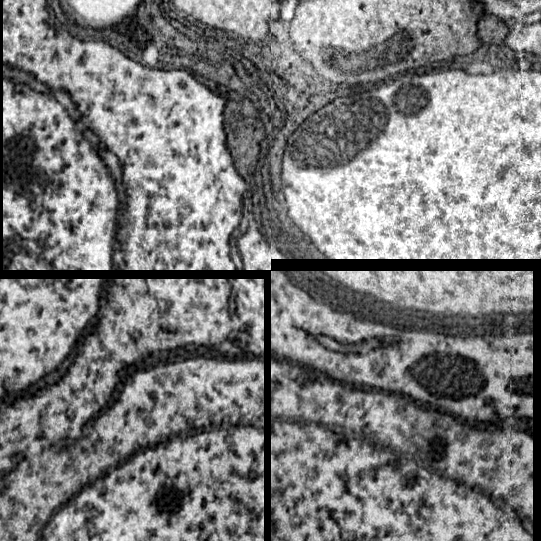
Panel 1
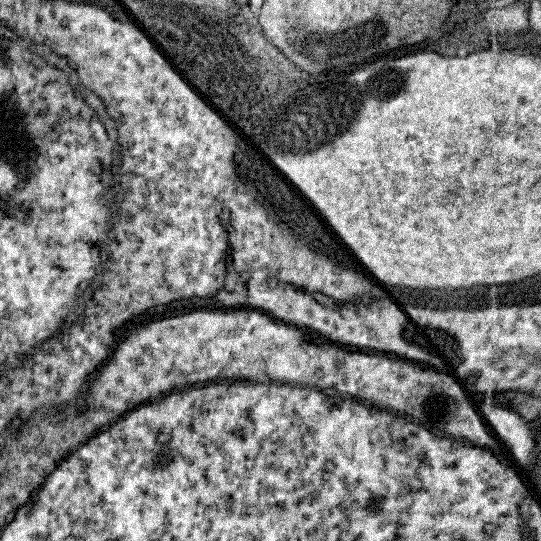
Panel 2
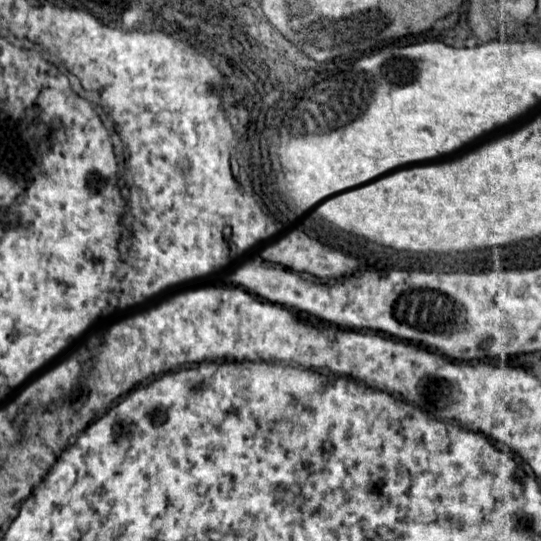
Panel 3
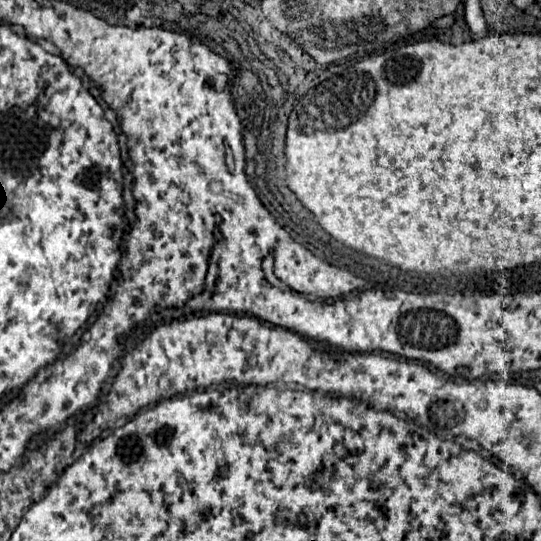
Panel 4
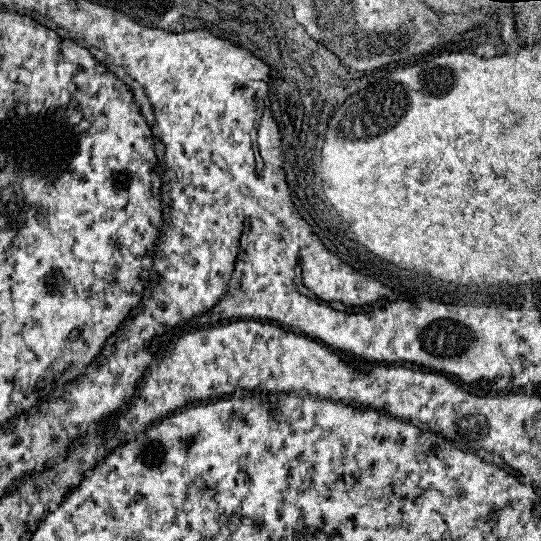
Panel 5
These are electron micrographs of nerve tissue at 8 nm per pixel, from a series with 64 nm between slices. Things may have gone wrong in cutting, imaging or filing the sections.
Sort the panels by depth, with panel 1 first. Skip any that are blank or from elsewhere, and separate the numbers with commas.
1, 2, 3, 4, 5

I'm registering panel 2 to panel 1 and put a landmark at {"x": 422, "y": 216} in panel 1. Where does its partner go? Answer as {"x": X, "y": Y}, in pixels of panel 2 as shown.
{"x": 392, "y": 203}

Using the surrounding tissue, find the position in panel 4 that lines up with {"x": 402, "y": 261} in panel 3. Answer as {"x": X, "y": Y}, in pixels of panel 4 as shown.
{"x": 407, "y": 283}

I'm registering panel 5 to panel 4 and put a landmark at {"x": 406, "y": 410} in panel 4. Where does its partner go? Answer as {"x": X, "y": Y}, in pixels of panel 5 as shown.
{"x": 429, "y": 421}

